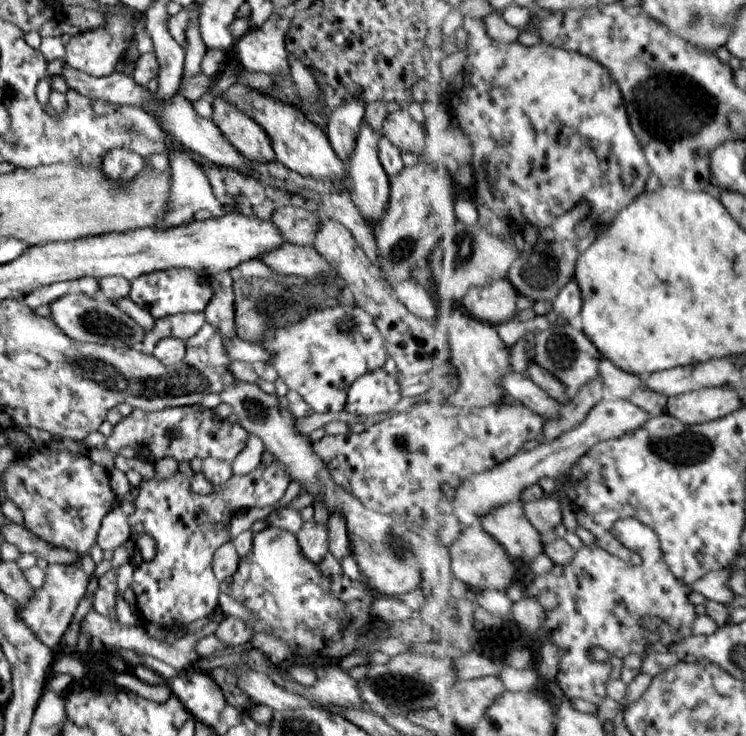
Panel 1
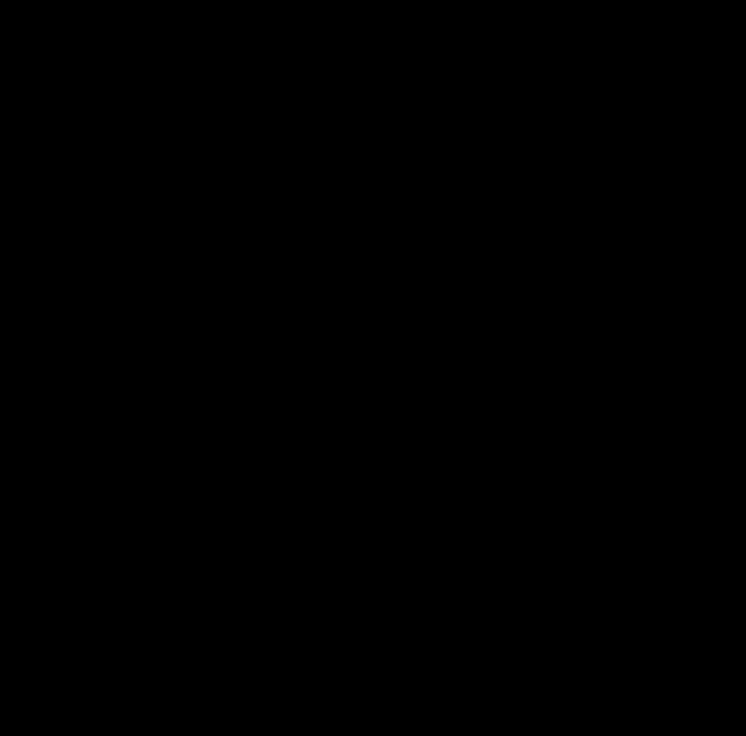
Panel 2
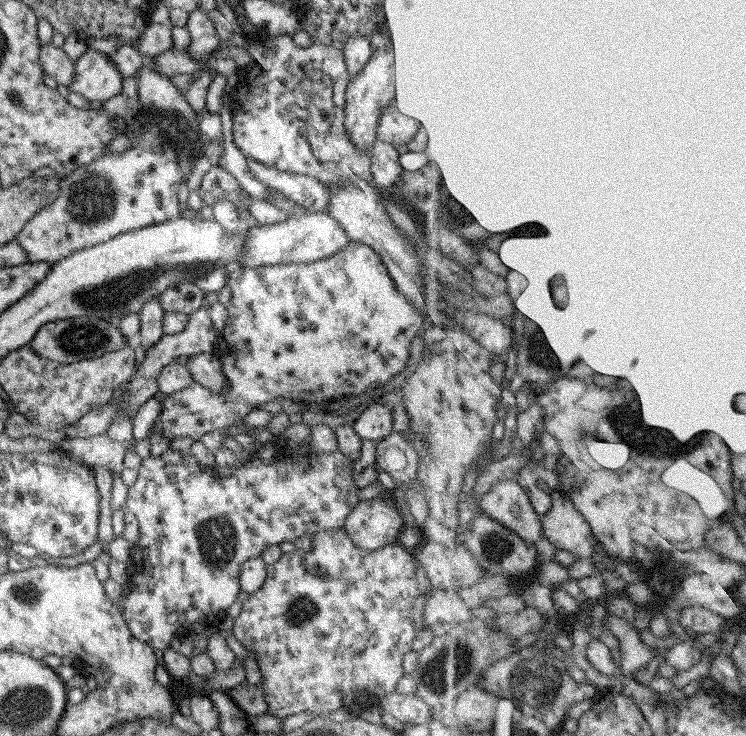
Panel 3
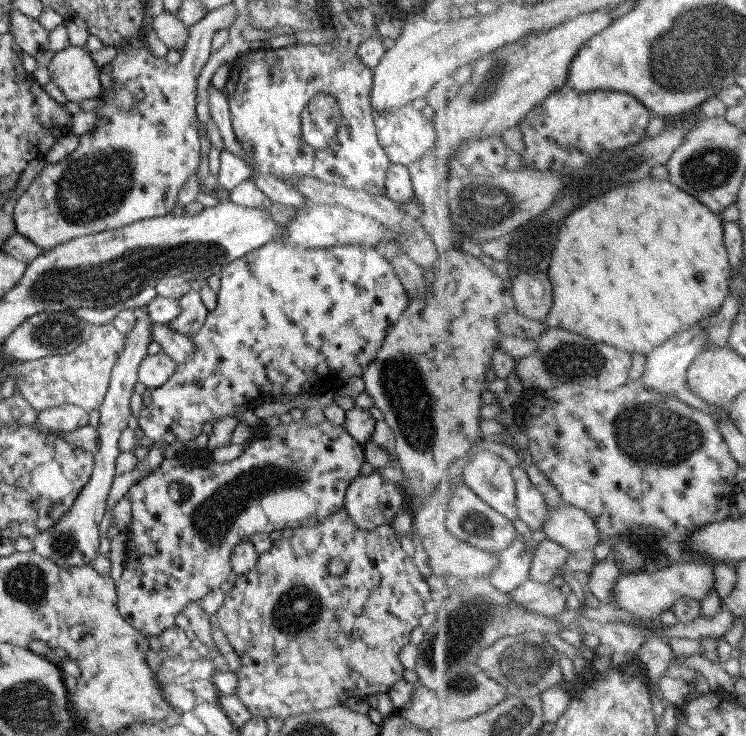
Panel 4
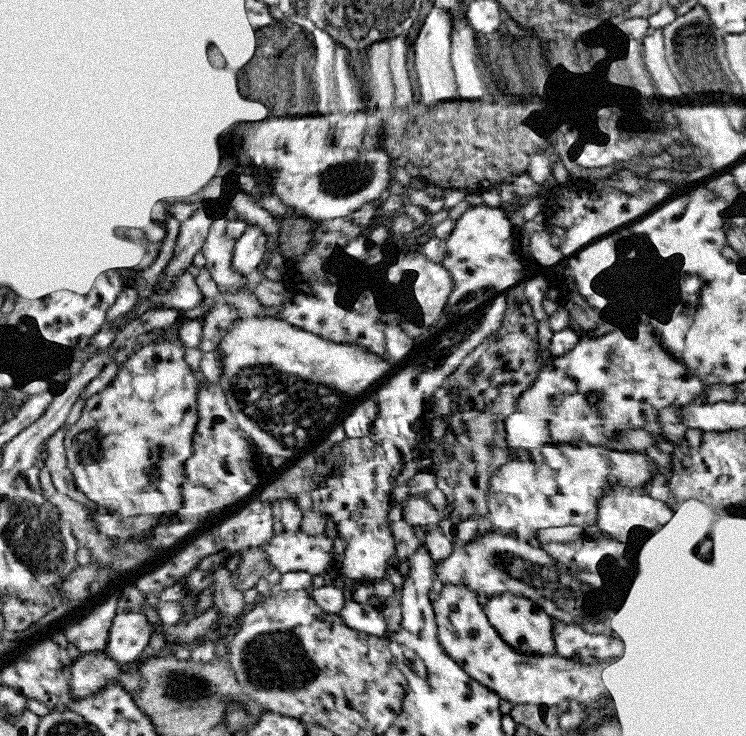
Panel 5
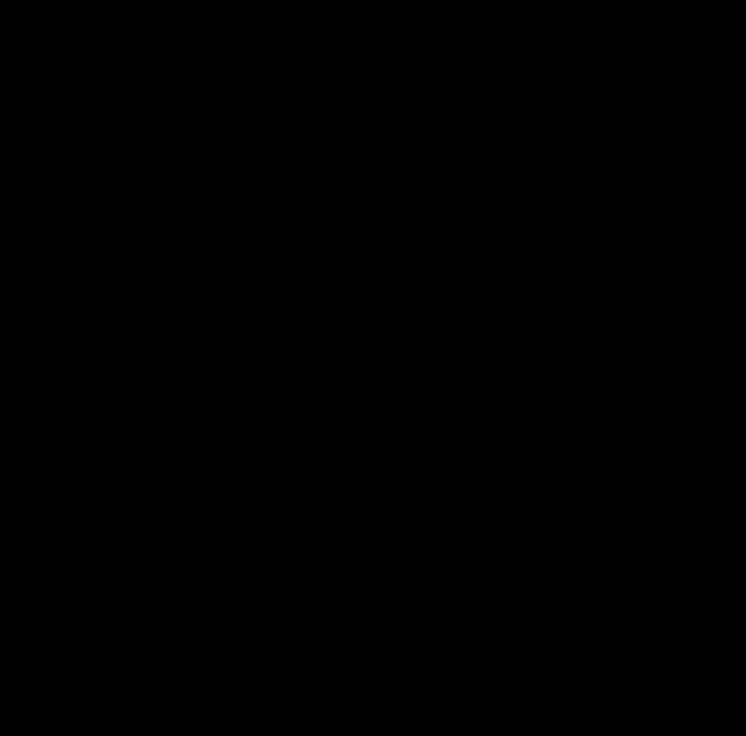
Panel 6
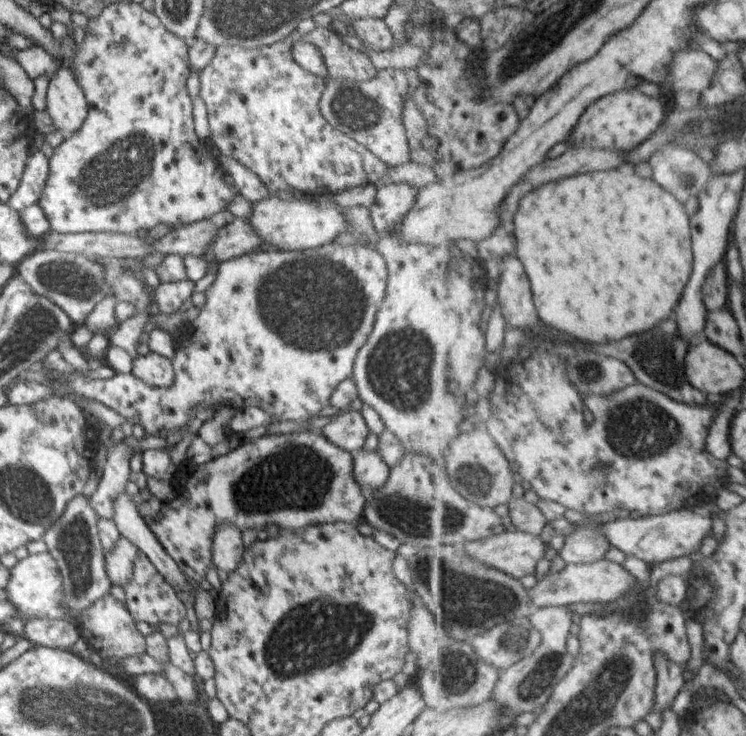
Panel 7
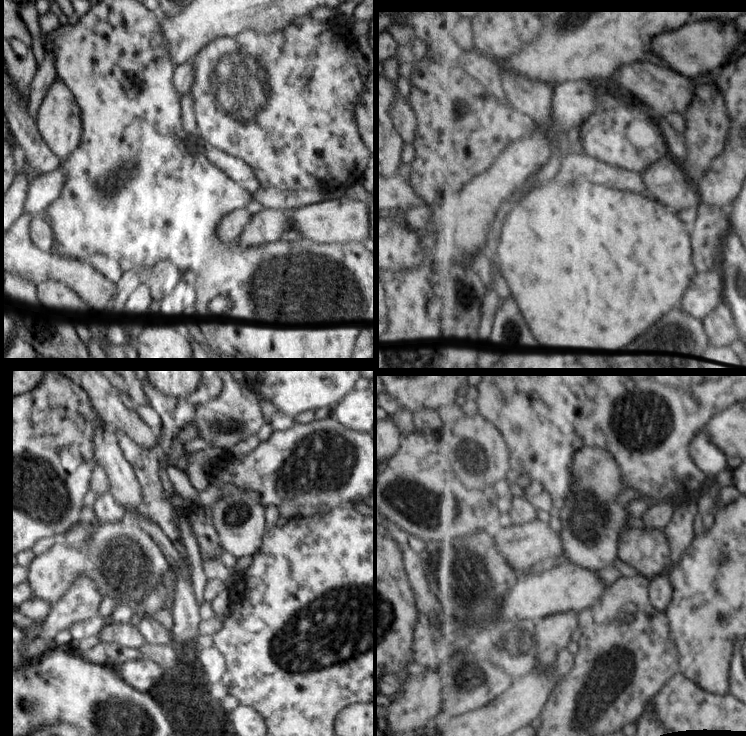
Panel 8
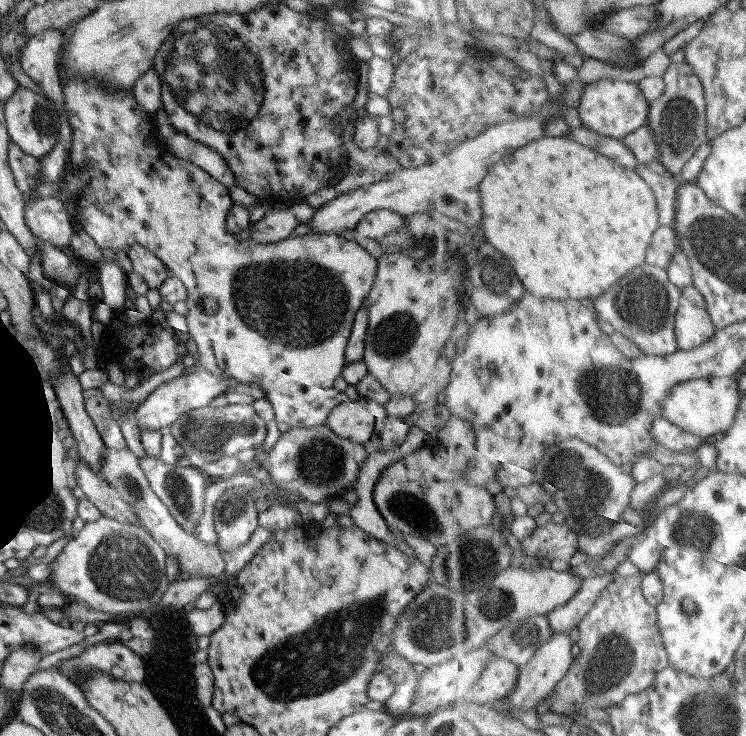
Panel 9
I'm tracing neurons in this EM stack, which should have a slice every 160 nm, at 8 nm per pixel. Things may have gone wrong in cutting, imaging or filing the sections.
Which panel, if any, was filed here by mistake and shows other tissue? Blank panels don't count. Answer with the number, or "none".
5

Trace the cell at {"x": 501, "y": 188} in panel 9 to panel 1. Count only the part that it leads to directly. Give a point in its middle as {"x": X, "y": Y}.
{"x": 677, "y": 283}

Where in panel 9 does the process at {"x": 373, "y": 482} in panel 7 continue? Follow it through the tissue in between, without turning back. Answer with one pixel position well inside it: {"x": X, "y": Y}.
{"x": 390, "y": 428}

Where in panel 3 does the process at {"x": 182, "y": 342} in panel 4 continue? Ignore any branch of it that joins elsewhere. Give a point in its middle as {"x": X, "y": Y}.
{"x": 205, "y": 370}

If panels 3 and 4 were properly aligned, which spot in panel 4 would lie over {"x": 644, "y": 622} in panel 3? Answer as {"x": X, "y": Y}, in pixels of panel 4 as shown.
{"x": 635, "y": 611}

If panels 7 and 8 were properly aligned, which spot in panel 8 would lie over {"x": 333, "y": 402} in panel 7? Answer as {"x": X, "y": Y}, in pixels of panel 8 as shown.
{"x": 354, "y": 384}

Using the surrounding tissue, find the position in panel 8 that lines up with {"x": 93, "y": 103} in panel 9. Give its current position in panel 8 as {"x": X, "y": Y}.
{"x": 121, "y": 114}

